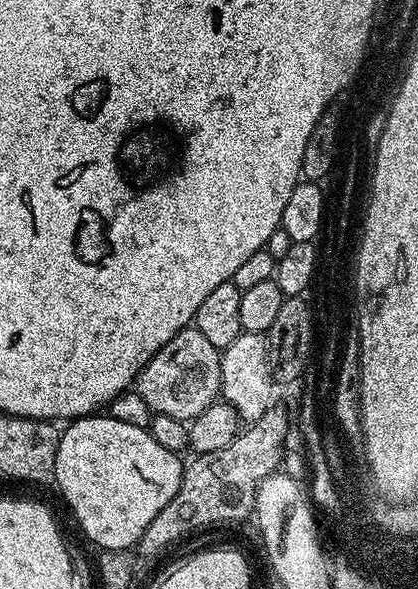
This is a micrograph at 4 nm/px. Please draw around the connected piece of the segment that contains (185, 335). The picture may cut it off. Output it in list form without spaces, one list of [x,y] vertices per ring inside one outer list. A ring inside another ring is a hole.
[[[191,325],[176,333],[176,337],[172,337],[172,341],[168,341],[168,345],[156,352],[148,365],[144,365],[136,380],[136,390],[154,415],[189,421],[200,417],[200,413],[204,413],[204,409],[211,407],[219,398],[222,389],[221,364],[220,348],[212,345],[204,333]]]

